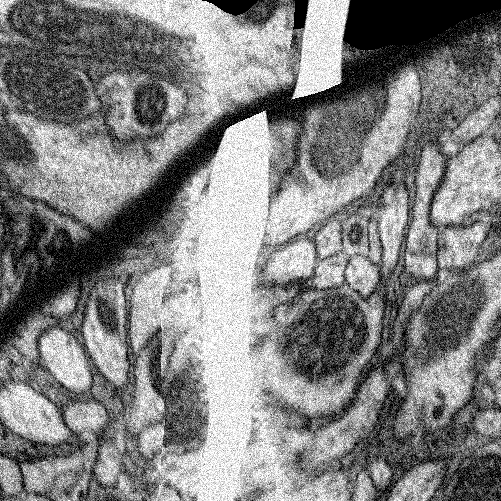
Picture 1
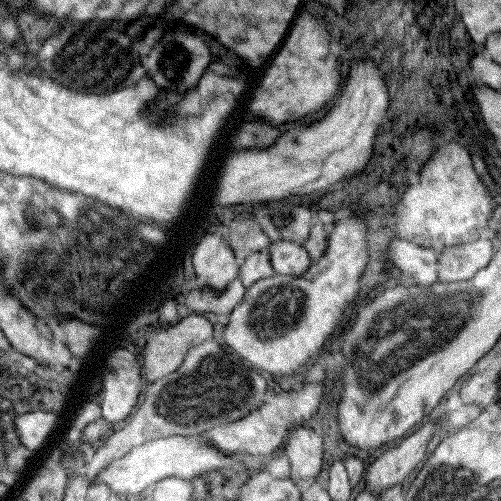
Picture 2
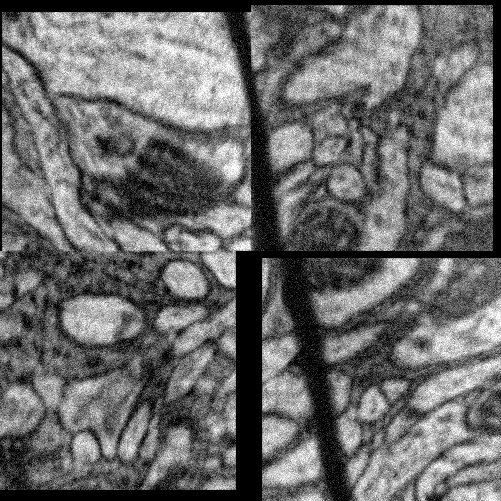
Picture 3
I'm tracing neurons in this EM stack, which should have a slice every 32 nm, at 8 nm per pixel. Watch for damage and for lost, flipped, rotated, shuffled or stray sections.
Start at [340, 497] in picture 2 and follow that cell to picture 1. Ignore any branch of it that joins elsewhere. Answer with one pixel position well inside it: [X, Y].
[364, 494]

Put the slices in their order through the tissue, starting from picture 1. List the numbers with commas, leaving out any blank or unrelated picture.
1, 3, 2

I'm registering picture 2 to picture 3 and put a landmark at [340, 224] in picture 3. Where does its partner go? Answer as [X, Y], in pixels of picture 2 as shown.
[291, 294]

